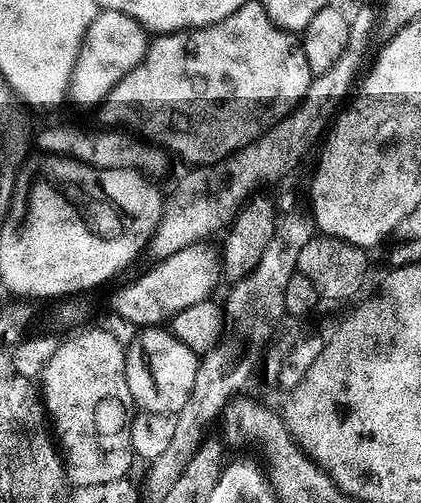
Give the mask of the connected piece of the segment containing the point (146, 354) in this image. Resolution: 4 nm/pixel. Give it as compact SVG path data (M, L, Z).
M166 326L142 328L125 347L125 381L129 381L135 407L140 411L178 415L185 401L189 401L189 393L193 393L199 361L200 356Z

